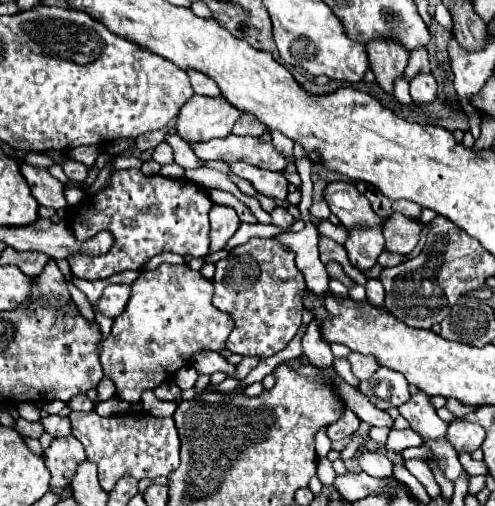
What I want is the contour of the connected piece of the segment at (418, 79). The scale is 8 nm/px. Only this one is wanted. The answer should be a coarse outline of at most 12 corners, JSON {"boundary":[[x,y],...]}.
{"boundary":[[418,74],[410,80],[410,96],[416,104],[436,98],[432,74]]}

